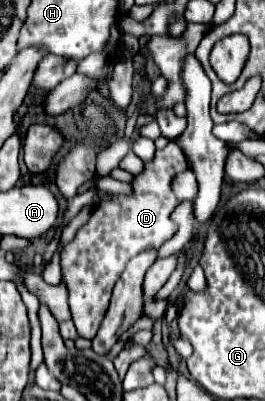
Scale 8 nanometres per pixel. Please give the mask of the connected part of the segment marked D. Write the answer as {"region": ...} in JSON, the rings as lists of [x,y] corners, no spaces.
{"region":[[[168,143],[162,151],[156,153],[152,161],[144,165],[140,175],[134,175],[130,185],[130,195],[112,195],[96,203],[92,215],[86,225],[82,225],[76,237],[62,249],[60,253],[60,267],[62,267],[62,281],[68,287],[68,303],[72,311],[72,321],[78,329],[80,337],[92,339],[106,315],[112,287],[120,271],[146,247],[164,245],[176,233],[176,223],[170,219],[172,211],[180,205],[178,197],[172,191],[172,179],[186,171],[186,157],[176,147],[176,143]]]}

